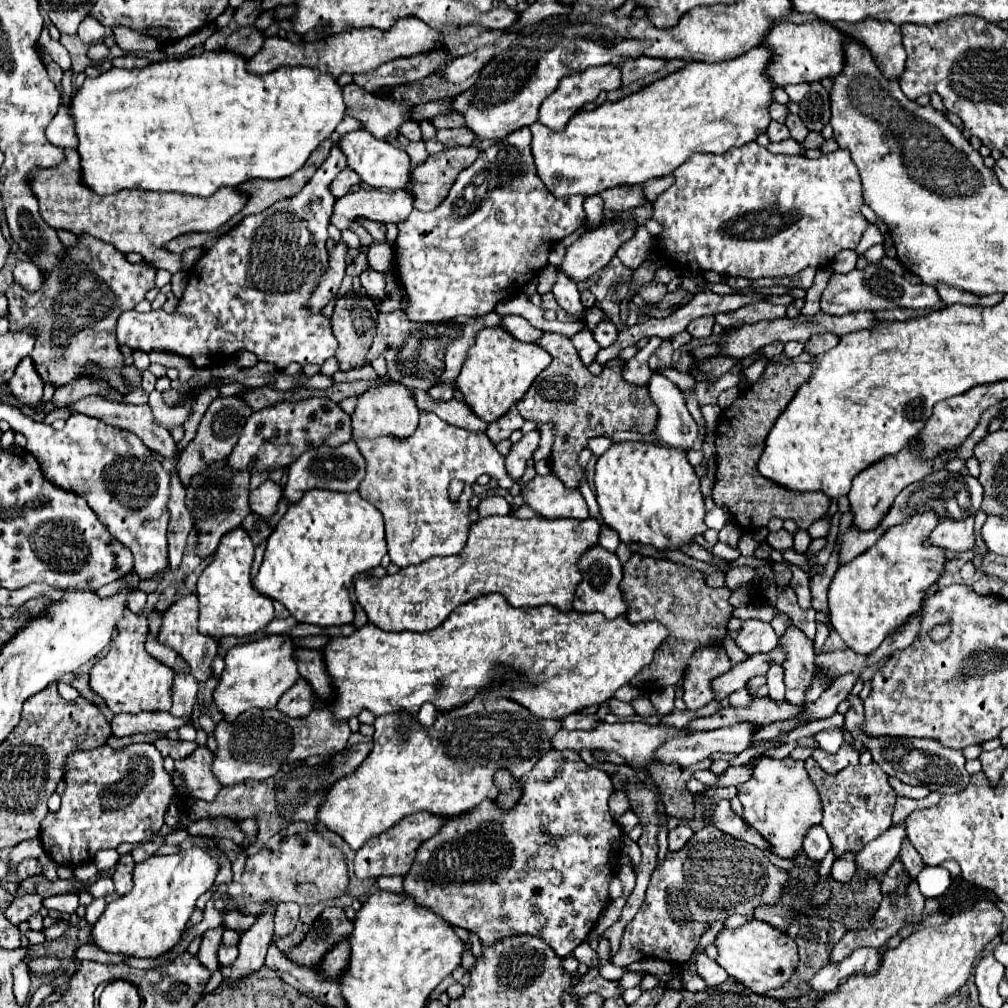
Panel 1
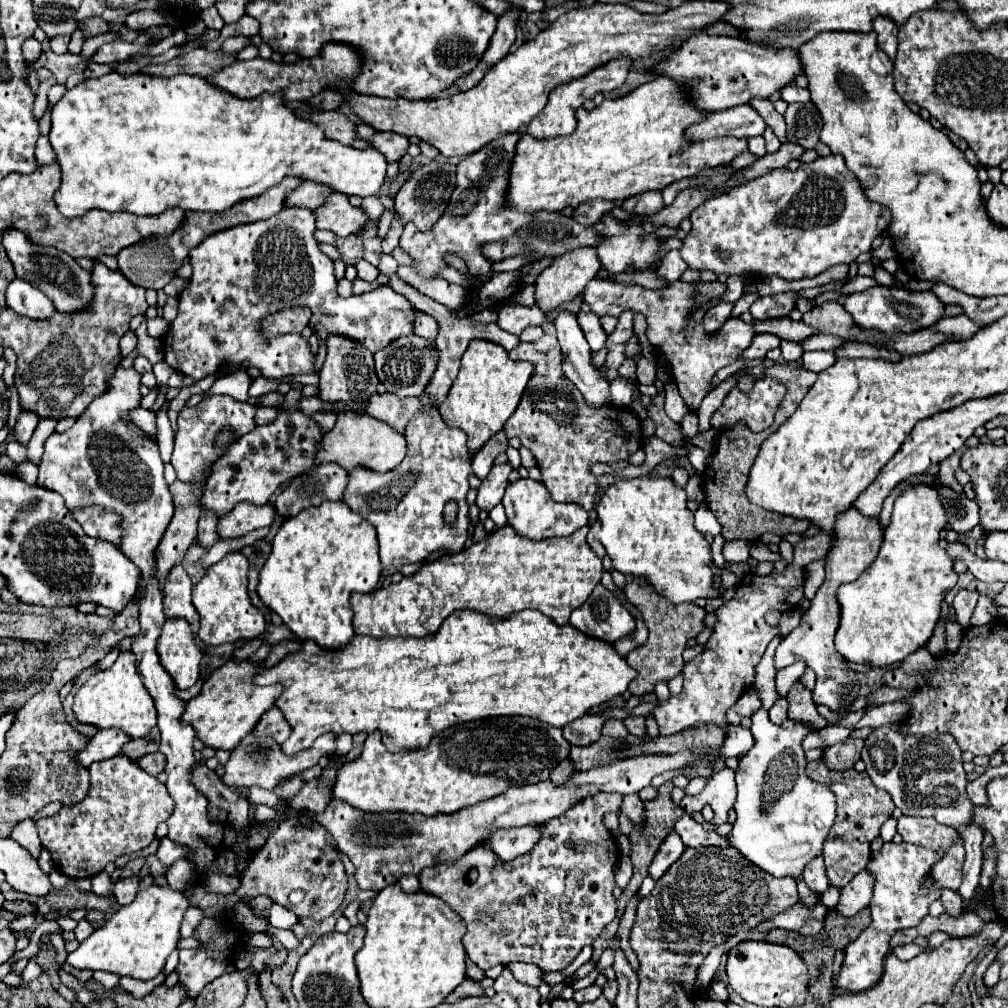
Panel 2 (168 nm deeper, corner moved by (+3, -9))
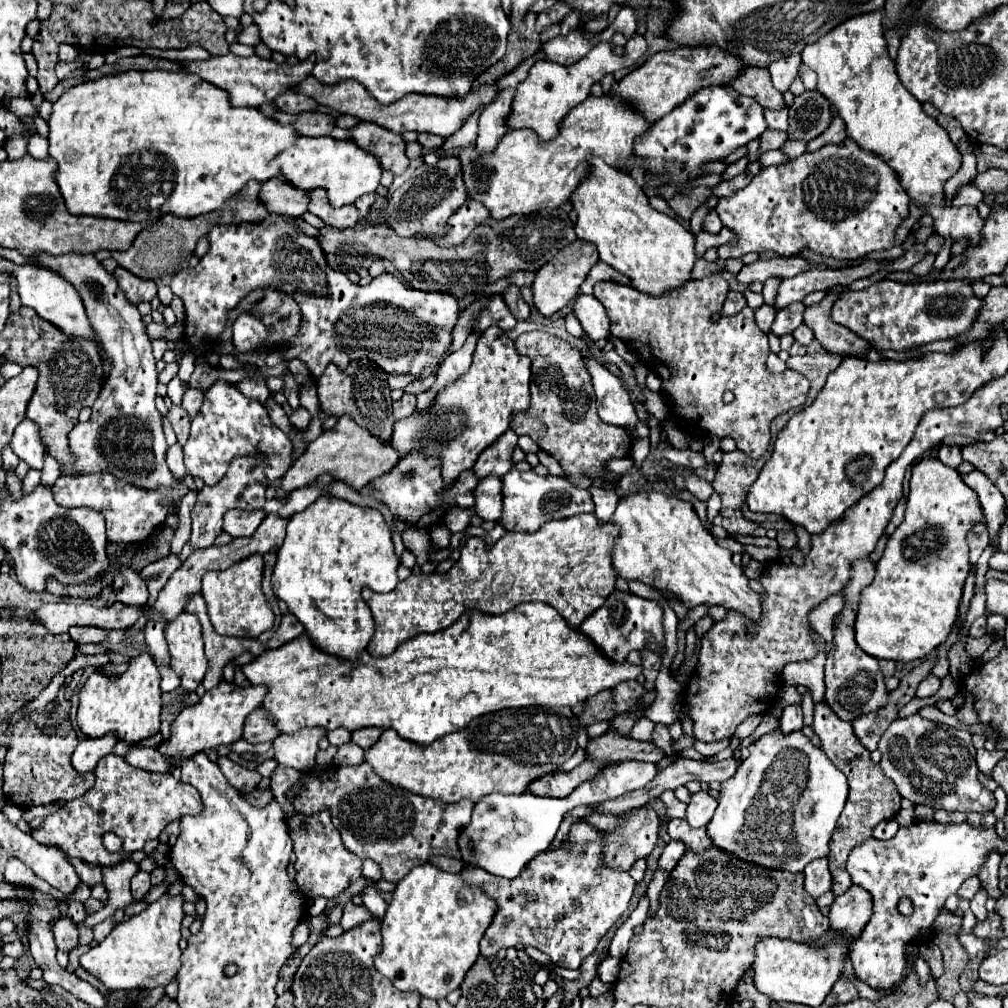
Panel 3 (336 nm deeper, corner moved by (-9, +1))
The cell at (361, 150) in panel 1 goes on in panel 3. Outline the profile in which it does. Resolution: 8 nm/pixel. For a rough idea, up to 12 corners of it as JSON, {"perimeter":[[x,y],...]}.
{"perimeter":[[300,137],[274,161],[332,207],[374,193],[380,161],[352,141]]}

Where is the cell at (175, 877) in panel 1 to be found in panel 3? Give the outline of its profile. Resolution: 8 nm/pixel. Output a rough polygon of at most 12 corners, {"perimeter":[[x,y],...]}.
{"perimeter":[[162,895],[80,957],[110,991],[180,969],[182,897]]}

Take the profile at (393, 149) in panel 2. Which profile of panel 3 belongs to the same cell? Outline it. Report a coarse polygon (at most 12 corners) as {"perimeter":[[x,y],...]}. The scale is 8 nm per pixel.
{"perimeter":[[358,123],[350,141],[380,159],[380,167],[402,175],[406,143],[374,123]]}

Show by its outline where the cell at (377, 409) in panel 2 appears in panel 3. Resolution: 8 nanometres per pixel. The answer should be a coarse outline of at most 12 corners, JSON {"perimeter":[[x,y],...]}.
{"perimeter":[[404,395],[394,401],[394,419],[412,415],[416,395]]}

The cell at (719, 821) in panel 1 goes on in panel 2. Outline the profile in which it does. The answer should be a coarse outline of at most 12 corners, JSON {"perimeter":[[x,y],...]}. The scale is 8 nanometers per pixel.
{"perimeter":[[684,813],[674,831],[686,847],[726,847],[728,839]]}

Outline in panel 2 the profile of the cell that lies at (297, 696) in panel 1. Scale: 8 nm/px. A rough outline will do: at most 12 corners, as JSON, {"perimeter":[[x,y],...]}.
{"perimeter":[[276,705],[254,727],[258,735],[272,735],[284,743],[292,727]]}

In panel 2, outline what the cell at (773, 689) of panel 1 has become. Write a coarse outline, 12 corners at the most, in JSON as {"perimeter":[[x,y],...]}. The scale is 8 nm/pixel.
{"perimeter":[[778,697],[770,721],[780,725],[788,717],[786,699]]}

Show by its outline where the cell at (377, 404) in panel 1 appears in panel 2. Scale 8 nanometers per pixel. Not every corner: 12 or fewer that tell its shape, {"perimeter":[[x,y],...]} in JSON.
{"perimeter":[[340,411],[316,463],[390,471],[406,435],[368,413]]}

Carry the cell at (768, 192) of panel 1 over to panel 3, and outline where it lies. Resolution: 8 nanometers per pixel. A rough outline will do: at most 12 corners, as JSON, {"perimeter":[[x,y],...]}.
{"perimeter":[[852,139],[760,169],[718,201],[736,243],[860,259],[910,197]]}

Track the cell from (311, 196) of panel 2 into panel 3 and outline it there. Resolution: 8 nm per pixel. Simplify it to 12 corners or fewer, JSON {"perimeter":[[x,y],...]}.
{"perimeter":[[280,177],[264,181],[258,195],[268,213],[300,217],[308,193]]}

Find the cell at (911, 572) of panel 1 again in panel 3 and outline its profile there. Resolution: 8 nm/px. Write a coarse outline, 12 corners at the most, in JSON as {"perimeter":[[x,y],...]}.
{"perimeter":[[936,457],[860,597],[856,643],[928,657],[958,619],[978,495]]}

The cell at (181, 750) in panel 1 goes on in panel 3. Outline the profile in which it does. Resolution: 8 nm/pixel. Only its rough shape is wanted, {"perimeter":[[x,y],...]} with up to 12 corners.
{"perimeter":[[134,747],[124,755],[132,767],[164,773],[170,763],[156,747]]}

